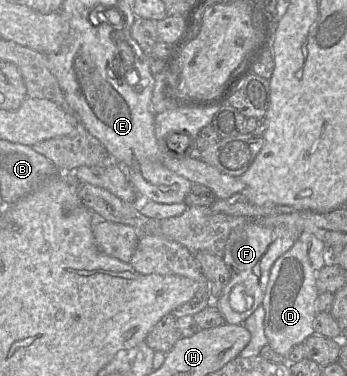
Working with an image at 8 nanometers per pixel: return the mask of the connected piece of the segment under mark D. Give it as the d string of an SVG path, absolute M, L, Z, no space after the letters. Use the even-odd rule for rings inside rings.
M302 232L294 245L274 262L270 270L269 281L265 290L261 307L265 310L264 332L268 345L278 354L287 356L289 351L297 344L314 334L313 321L317 315L316 286L317 273L328 263L327 245L309 232Z

